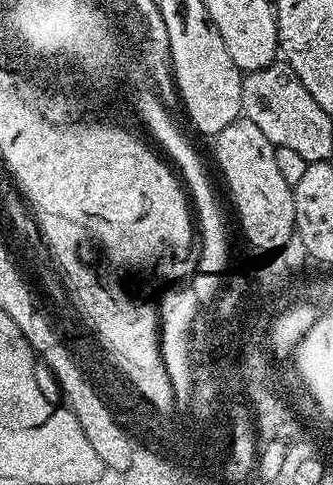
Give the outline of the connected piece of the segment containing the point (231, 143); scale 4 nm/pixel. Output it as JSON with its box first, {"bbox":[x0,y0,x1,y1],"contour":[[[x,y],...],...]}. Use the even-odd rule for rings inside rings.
{"bbox":[214,119,296,253],"contour":[[[235,119],[214,138],[215,157],[231,191],[230,198],[250,243],[273,253],[296,234],[294,190],[278,172],[275,147],[253,121]]]}

